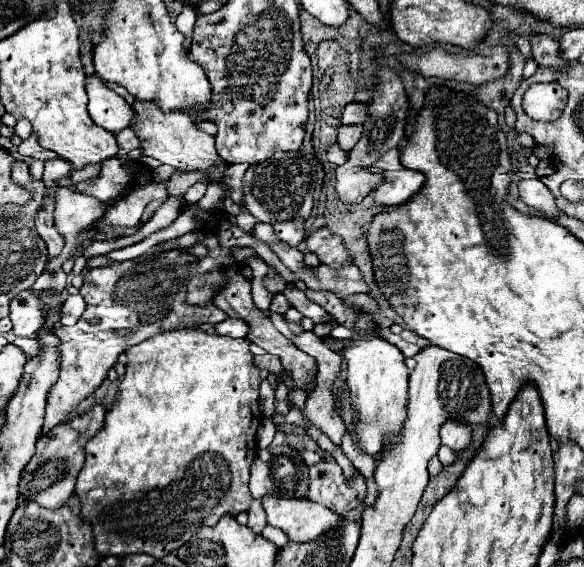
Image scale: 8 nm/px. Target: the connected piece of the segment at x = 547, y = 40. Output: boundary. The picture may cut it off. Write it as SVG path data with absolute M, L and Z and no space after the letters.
M532 35L530 37L530 43L532 43L532 55L534 55L534 61L540 65L540 67L552 67L556 71L566 71L568 67L568 61L564 61L560 57L560 49L558 49L558 41L554 41L552 37L548 35Z

